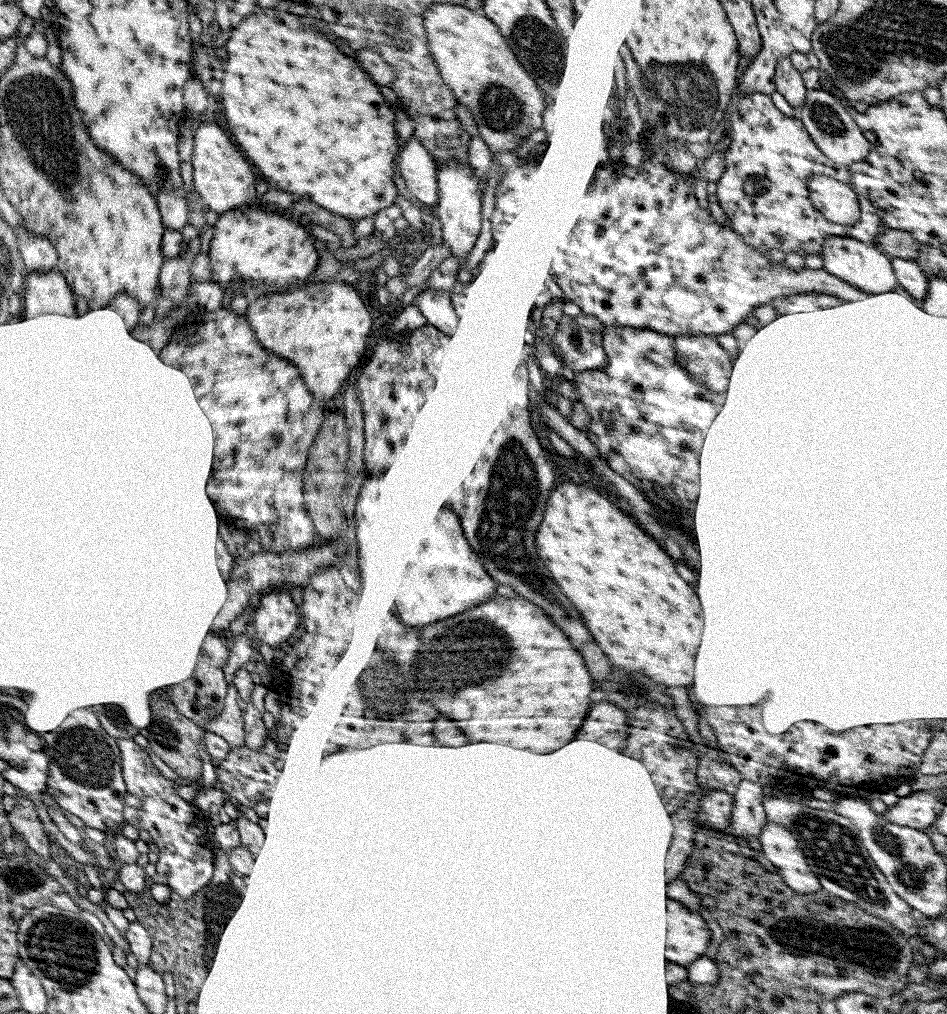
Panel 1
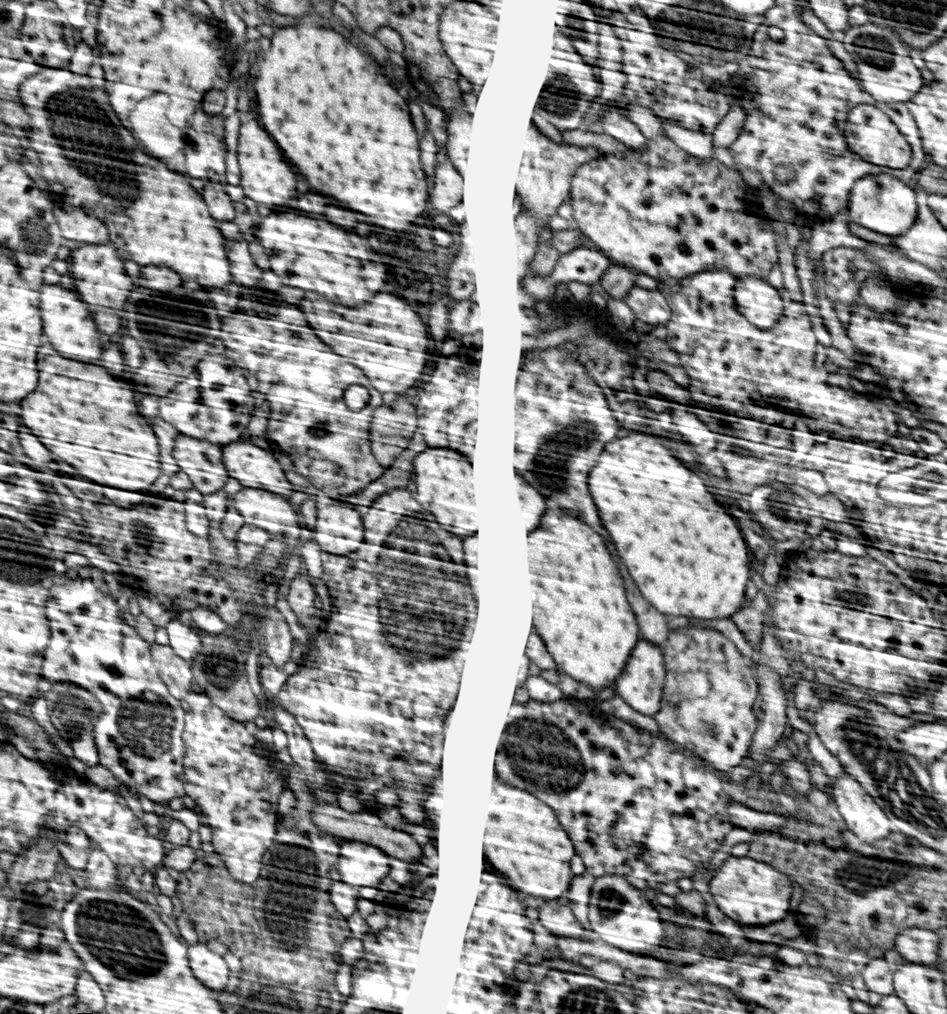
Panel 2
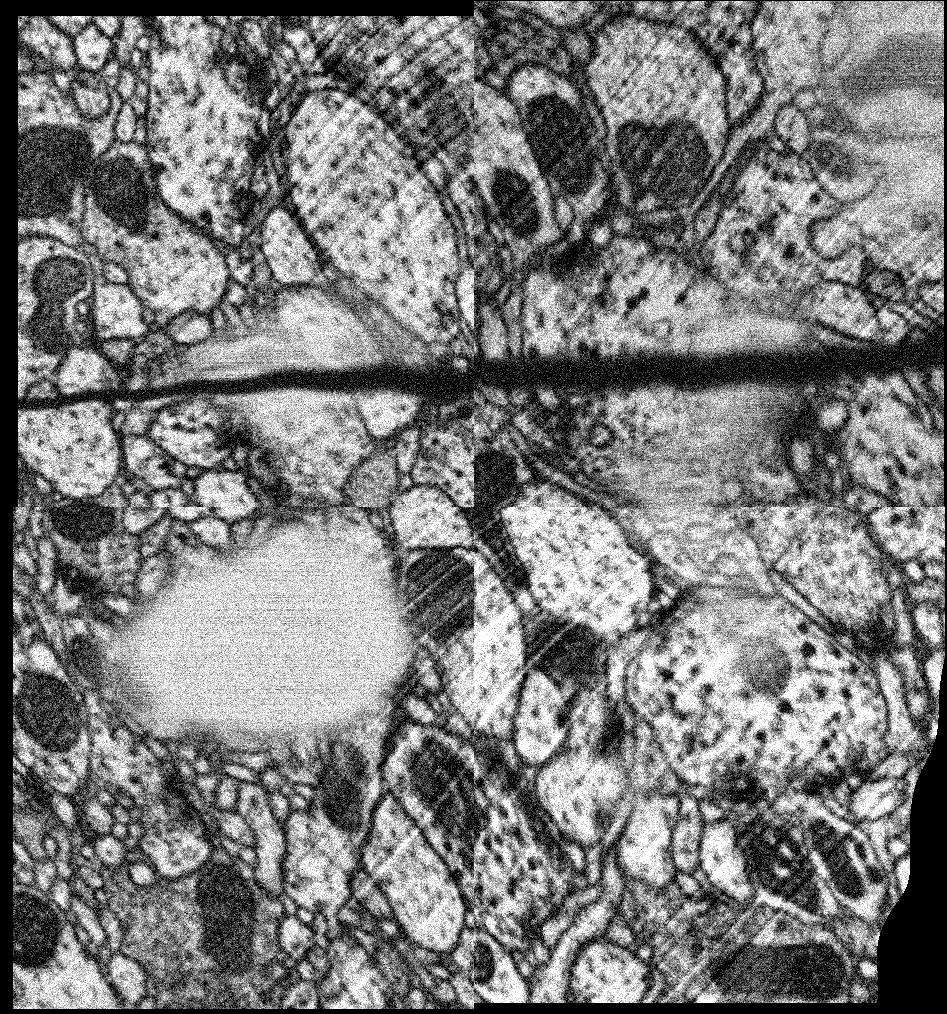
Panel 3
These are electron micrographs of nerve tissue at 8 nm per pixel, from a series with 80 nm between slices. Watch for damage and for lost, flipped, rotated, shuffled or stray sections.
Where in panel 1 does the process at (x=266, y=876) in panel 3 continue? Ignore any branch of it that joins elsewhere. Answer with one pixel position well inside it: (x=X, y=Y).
(x=251, y=836)

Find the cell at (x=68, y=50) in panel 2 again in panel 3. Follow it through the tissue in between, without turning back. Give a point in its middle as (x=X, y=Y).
(x=89, y=90)

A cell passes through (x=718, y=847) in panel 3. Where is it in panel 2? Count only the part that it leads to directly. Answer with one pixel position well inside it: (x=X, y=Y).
(x=863, y=815)

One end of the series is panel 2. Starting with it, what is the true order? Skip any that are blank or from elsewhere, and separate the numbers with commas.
2, 1, 3

